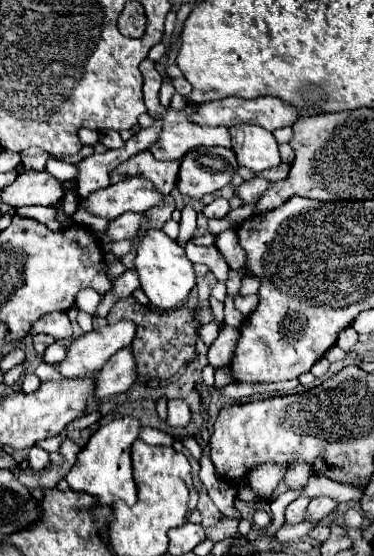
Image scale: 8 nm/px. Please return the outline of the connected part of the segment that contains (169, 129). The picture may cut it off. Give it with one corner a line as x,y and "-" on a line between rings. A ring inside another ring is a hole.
166,109
162,113
162,137
158,139
158,145
150,149
150,153
158,159
182,159
190,149
196,149
200,145
220,145
220,147
231,148
232,137
228,127
208,127
198,125
190,121
190,113
194,109

